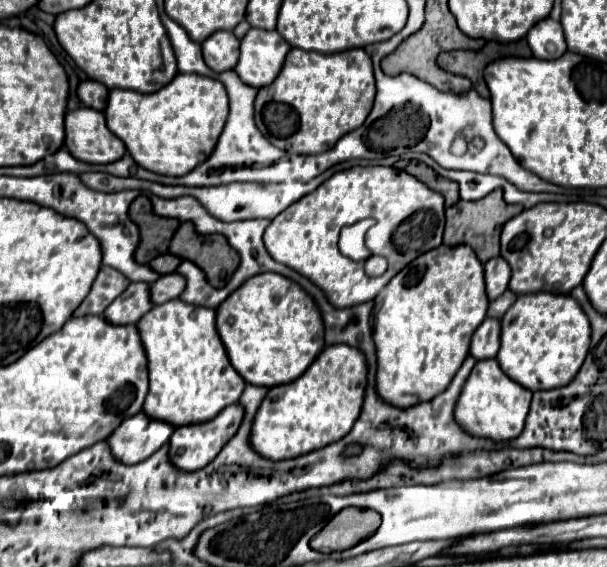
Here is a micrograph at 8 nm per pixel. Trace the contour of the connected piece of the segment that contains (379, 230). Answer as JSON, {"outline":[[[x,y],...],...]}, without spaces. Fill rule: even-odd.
{"outline":[[[353,166],[333,174],[315,192],[303,196],[303,200],[297,200],[287,208],[287,212],[281,212],[271,220],[263,240],[267,252],[277,262],[315,282],[333,306],[347,308],[373,300],[413,258],[437,248],[441,244],[443,226],[443,196],[427,188],[415,176],[393,166]],[[363,218],[377,220],[377,224],[367,232],[367,246],[389,264],[381,276],[367,276],[363,262],[345,258],[337,248],[341,228]]]}

